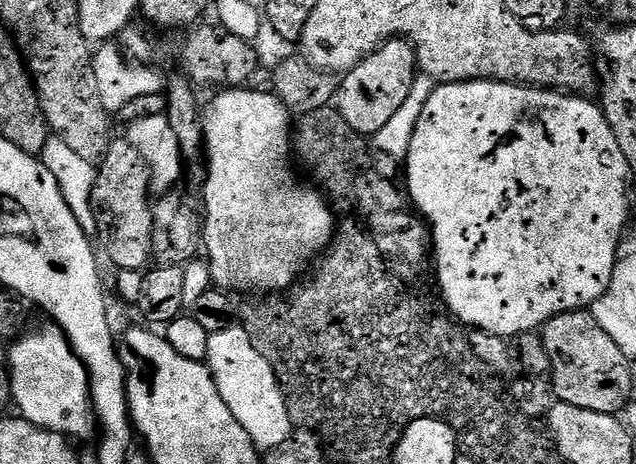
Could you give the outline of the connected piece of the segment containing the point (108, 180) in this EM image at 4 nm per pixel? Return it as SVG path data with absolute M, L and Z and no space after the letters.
M120 136L120 139L118 138L119 137L117 137L115 140L109 141L108 151L104 153L103 158L101 158L98 163L96 183L94 184L94 192L92 193L92 206L96 209L96 234L98 235L98 242L100 238L101 244L104 245L104 247L102 247L103 253L106 253L110 256L110 260L115 264L117 271L143 271L145 267L149 265L147 262L150 262L150 259L152 258L152 208L154 202L150 197L150 179L148 177L148 165L146 164L144 157L142 157L142 155L138 152L138 148L134 144L130 144L127 140L127 137Z

